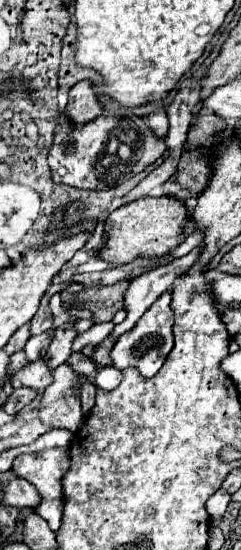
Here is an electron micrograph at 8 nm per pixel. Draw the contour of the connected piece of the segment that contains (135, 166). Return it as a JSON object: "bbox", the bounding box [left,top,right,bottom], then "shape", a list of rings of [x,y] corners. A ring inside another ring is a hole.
{"bbox":[49,113,165,189],"shape":[[[59,113],[55,139],[49,149],[49,167],[53,181],[57,183],[67,183],[79,189],[109,189],[143,171],[165,151],[165,139],[151,131],[145,117],[101,115],[85,125],[75,125],[65,113]]]}

